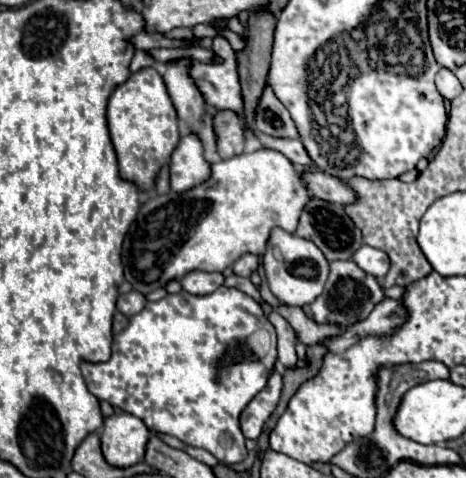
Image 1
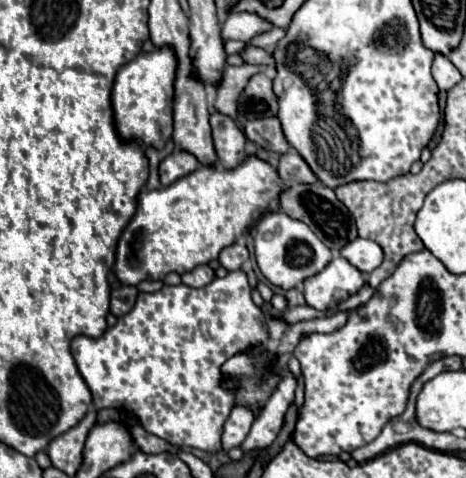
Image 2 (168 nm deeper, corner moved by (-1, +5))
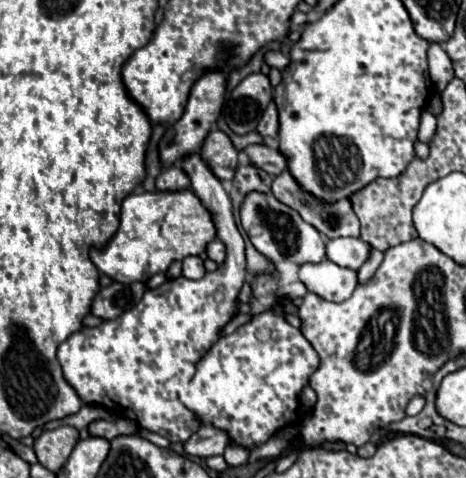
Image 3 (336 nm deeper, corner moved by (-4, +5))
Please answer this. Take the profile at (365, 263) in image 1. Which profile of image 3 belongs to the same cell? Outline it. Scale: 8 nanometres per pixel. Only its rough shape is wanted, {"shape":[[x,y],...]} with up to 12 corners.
{"shape":[[354,237],[328,239],[326,257],[352,271],[368,259],[370,245]]}

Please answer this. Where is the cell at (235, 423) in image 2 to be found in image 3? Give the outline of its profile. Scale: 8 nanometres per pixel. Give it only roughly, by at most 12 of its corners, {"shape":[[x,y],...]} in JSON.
{"shape":[[202,425],[182,443],[192,457],[222,455],[224,433]]}

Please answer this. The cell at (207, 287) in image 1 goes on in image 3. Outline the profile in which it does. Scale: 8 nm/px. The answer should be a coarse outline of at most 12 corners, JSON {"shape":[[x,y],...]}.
{"shape":[[196,255],[184,257],[182,275],[188,279],[204,277],[206,269]]}

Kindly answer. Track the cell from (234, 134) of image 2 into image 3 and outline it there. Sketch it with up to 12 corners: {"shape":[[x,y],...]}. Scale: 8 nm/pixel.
{"shape":[[212,131],[200,157],[220,181],[230,181],[238,151],[226,133]]}

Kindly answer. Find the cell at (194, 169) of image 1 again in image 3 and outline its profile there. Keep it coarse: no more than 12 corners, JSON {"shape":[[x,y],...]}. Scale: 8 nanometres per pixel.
{"shape":[[176,165],[162,169],[158,191],[184,191],[188,177]]}

